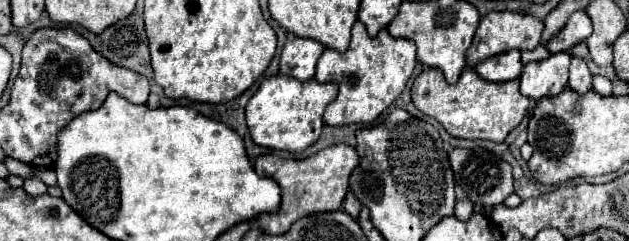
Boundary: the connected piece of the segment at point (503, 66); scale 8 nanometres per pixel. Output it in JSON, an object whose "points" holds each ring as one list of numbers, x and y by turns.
{"points":[[511,50,507,54,497,54,495,58,487,58,475,66,475,72,489,82,507,82,519,78,523,66,519,50]]}

